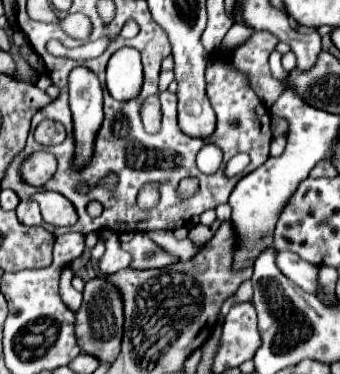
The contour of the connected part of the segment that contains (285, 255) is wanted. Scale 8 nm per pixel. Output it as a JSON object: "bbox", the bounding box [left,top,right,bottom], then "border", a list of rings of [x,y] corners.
{"bbox":[276,252,318,294],"border":[[[276,252],[276,262],[278,268],[286,278],[290,278],[294,284],[298,284],[302,290],[314,294],[318,284],[318,266],[312,266],[310,262],[304,262],[298,254],[294,252]]]}

